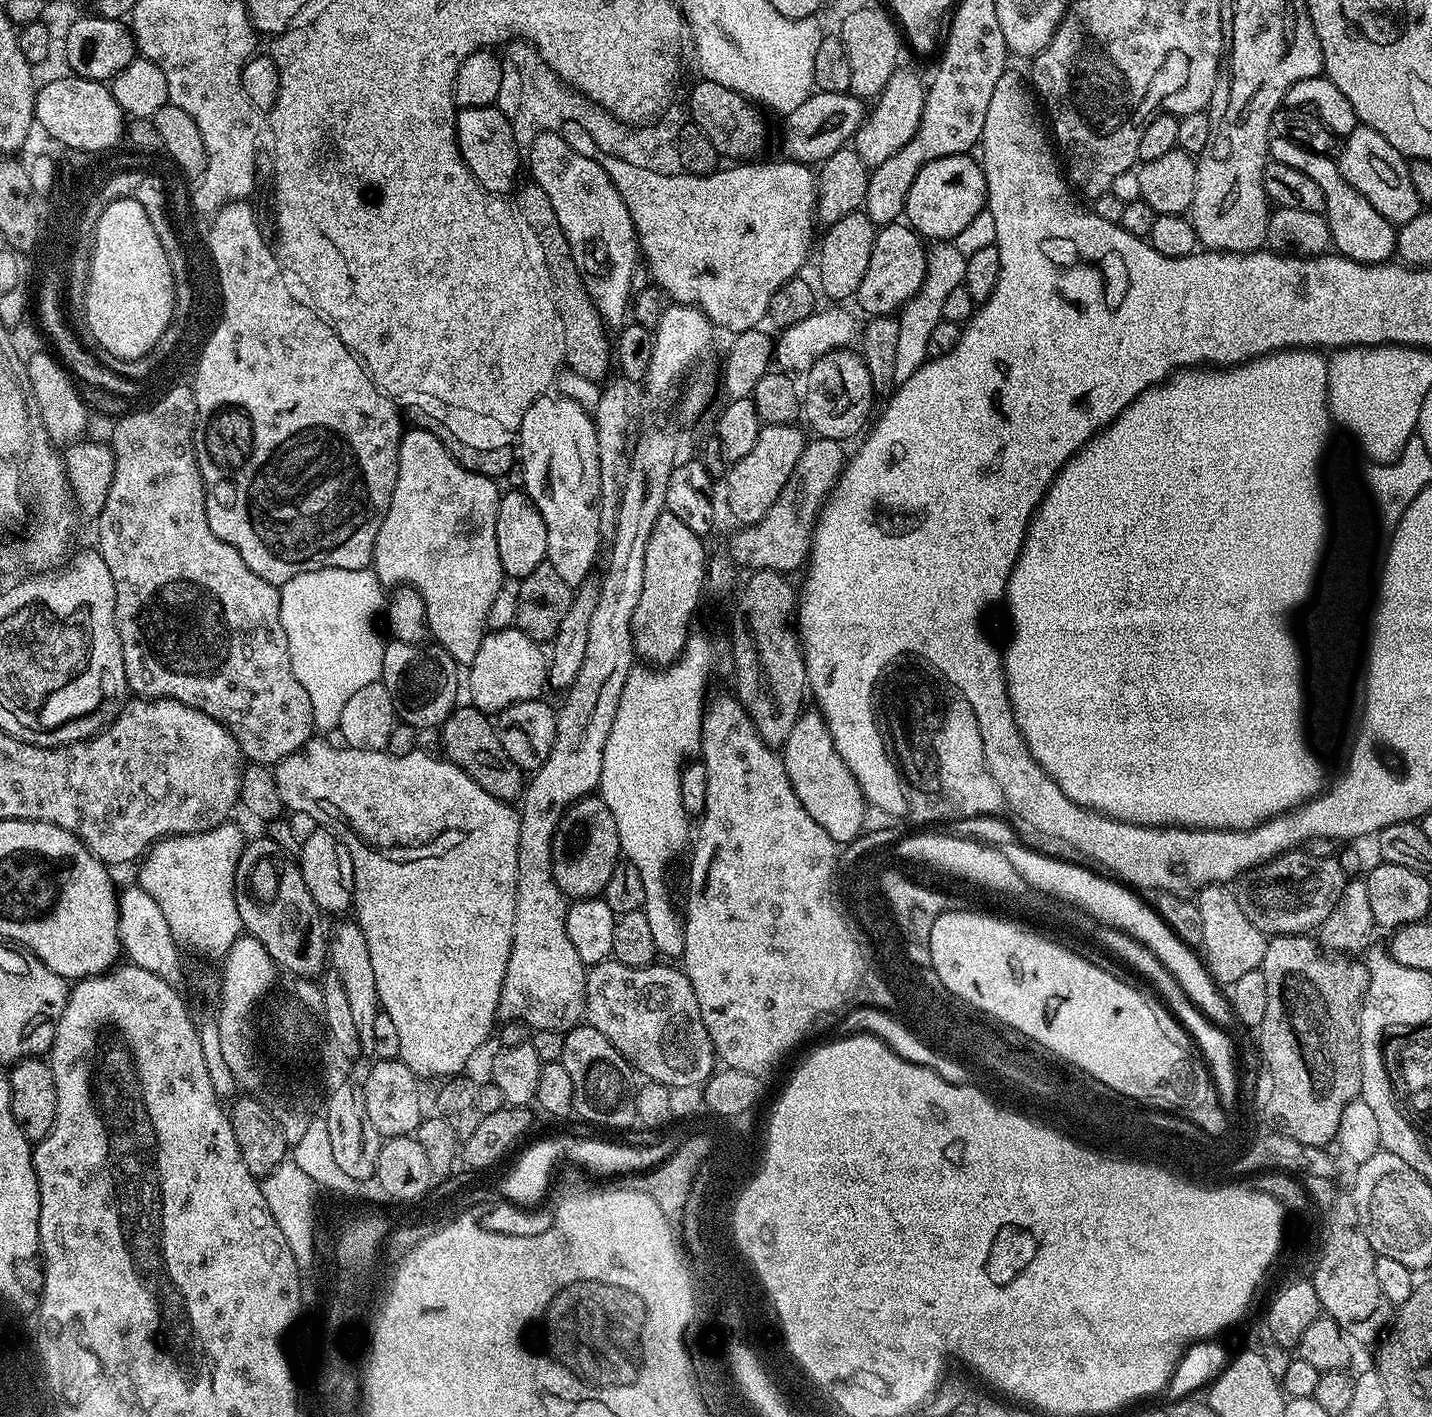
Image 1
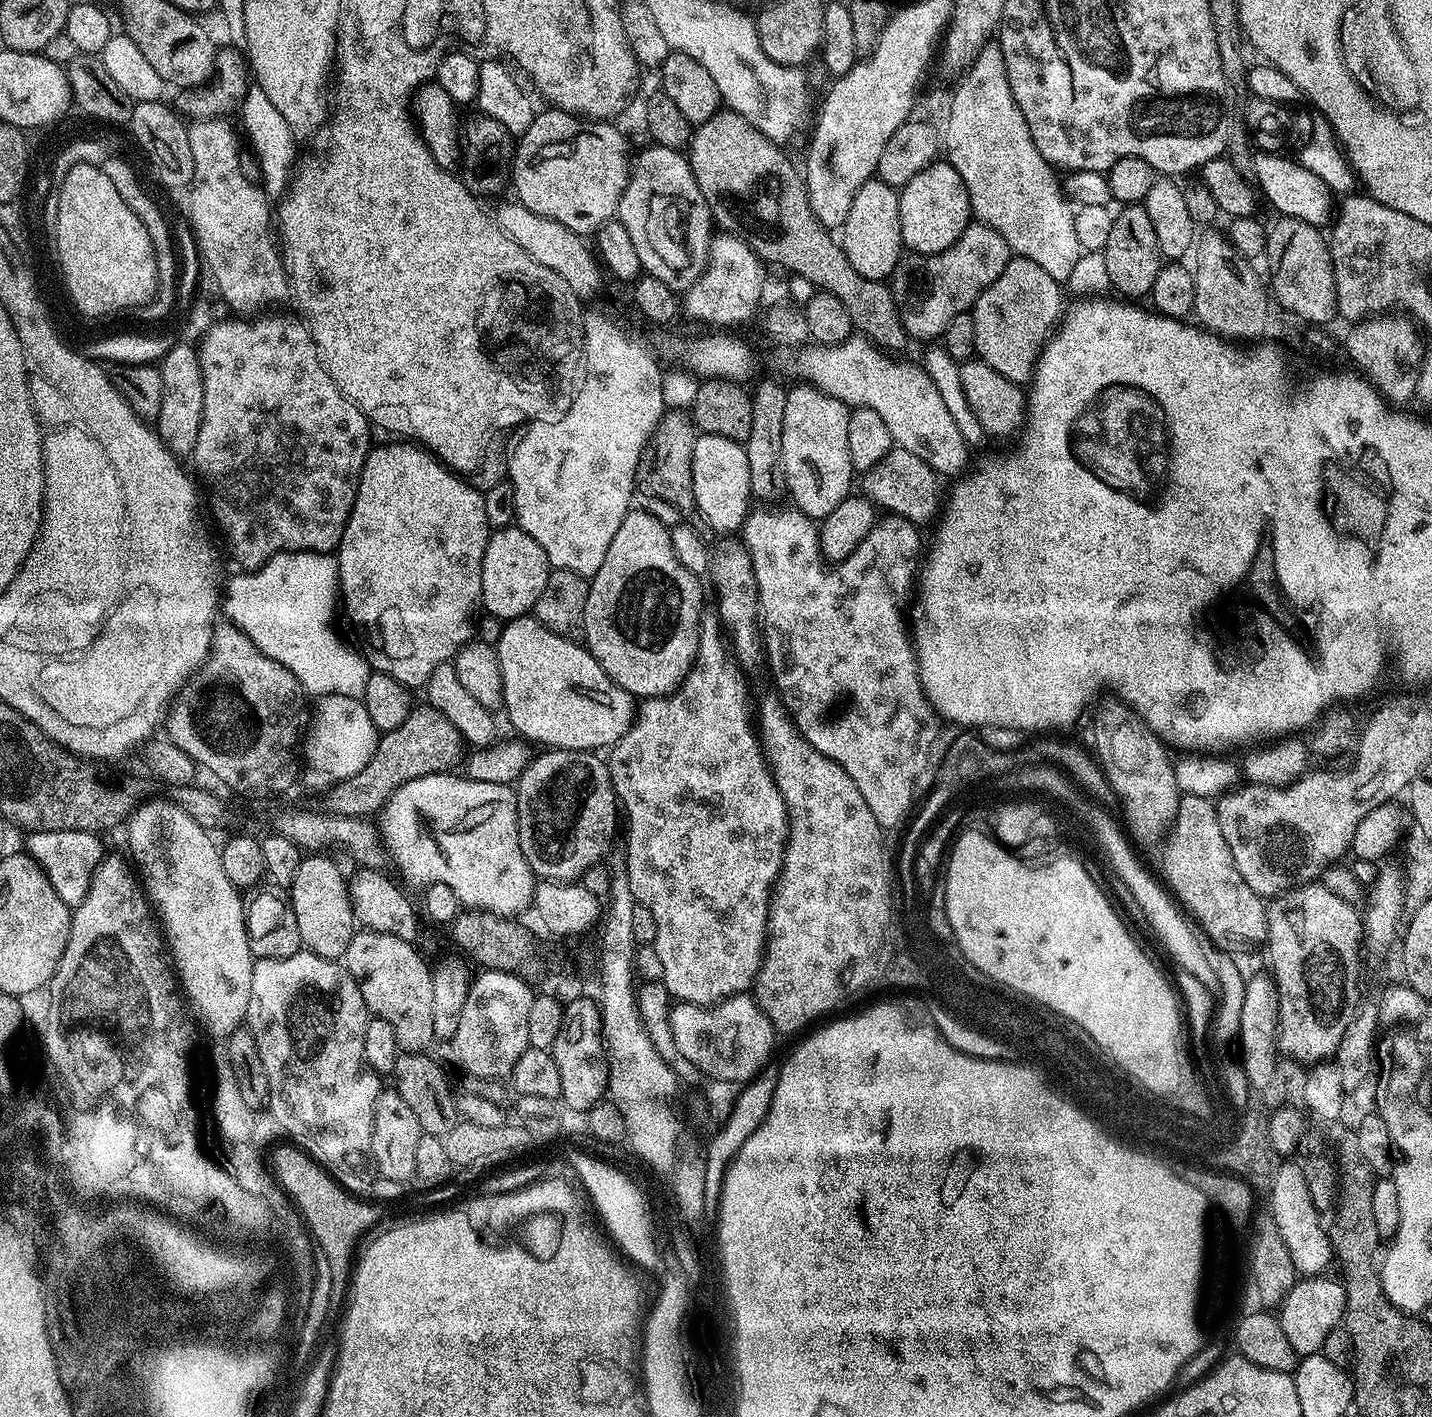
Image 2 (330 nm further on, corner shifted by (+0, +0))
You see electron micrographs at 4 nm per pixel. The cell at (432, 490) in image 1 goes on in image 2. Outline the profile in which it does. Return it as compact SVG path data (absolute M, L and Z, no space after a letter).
M393 442L373 447L369 451L366 462L362 466L358 494L354 498L354 506L346 522L346 530L340 539L338 563L340 566L339 595L342 597L342 608L343 611L344 608L348 611L349 618L356 623L356 628L360 631L361 638L364 639L364 648L362 647L364 659L375 671L390 674L408 689L416 690L428 681L434 666L449 663L473 635L474 617L477 615L478 605L482 600L482 558L486 554L490 527L481 492L473 488L467 479L461 478L453 469L437 460L431 452L415 443L412 444Z

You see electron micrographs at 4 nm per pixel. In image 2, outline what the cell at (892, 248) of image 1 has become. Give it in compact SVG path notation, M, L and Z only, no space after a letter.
M969 222L946 250L929 256L901 255L892 271L890 287L904 331L913 341L943 337L950 321L971 309L990 282L1006 270L1012 257L1011 249L997 230L979 222Z

